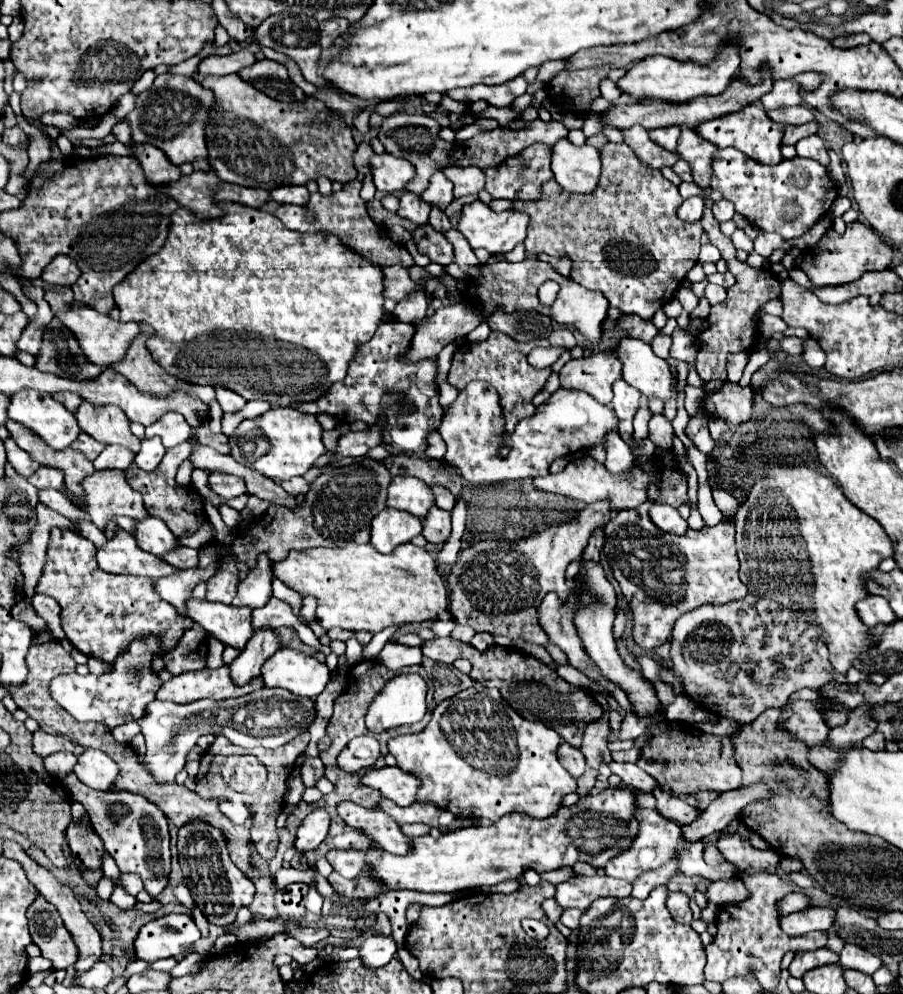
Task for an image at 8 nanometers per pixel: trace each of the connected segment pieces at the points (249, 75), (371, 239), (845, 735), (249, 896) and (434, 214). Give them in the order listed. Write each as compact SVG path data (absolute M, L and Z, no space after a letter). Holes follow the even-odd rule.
M261 59L255 61L255 65L245 67L239 71L239 77L243 77L243 81L255 85L255 89L263 91L265 95L279 99L279 101L303 101L305 93L295 87L287 75L287 69L271 59Z
M349 181L343 185L343 189L339 193L331 193L331 195L321 195L321 193L313 193L307 205L281 205L275 215L283 221L283 225L287 225L289 229L295 231L307 231L307 233L317 233L317 231L325 231L325 233L335 233L341 237L341 241L361 253L363 257L367 257L371 263L381 265L383 273L385 273L385 297L393 299L393 301L407 301L411 297L411 293L417 289L417 283L409 277L409 267L415 265L411 253L405 249L405 245L393 243L389 239L389 233L385 227L379 227L365 211L365 201L359 197L361 191L361 183L359 181ZM307 213L313 213L313 221L307 221Z
M861 703L849 713L847 723L843 727L835 727L831 731L829 743L839 749L853 749L859 747L867 735L875 733L875 729L877 725L871 717L871 703Z
M193 819L179 827L177 831L177 849L179 849L179 865L183 869L185 885L191 891L193 901L201 909L201 913L207 917L211 925L229 925L235 921L237 911L241 907L247 907L253 901L253 881L245 877L245 873L231 861L227 839L221 833L221 829L201 821Z
M433 207L433 209L431 209L429 225L431 225L431 227L437 231L437 233L445 233L445 231L449 231L449 229L451 229L449 217L447 217L443 211L439 211L437 207Z

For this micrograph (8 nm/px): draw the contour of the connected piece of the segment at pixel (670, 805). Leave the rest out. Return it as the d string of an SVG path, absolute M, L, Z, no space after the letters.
M655 787L653 795L657 797L657 811L667 819L677 821L679 825L695 821L695 817L699 817L701 813L697 807L691 807L689 803L675 795L669 795L669 791L663 791L661 787Z

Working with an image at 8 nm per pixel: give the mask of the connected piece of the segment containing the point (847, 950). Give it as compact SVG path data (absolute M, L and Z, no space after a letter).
M847 943L841 951L841 959L839 963L845 967L845 969L857 969L861 973L867 973L867 975L873 975L883 963L879 961L879 957L875 957L871 951L867 949L861 949L853 943Z

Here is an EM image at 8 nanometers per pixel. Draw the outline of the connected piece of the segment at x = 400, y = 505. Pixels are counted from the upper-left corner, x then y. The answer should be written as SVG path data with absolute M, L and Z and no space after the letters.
M393 477L393 483L389 485L387 507L425 519L429 509L435 507L435 497L431 487L415 477Z

